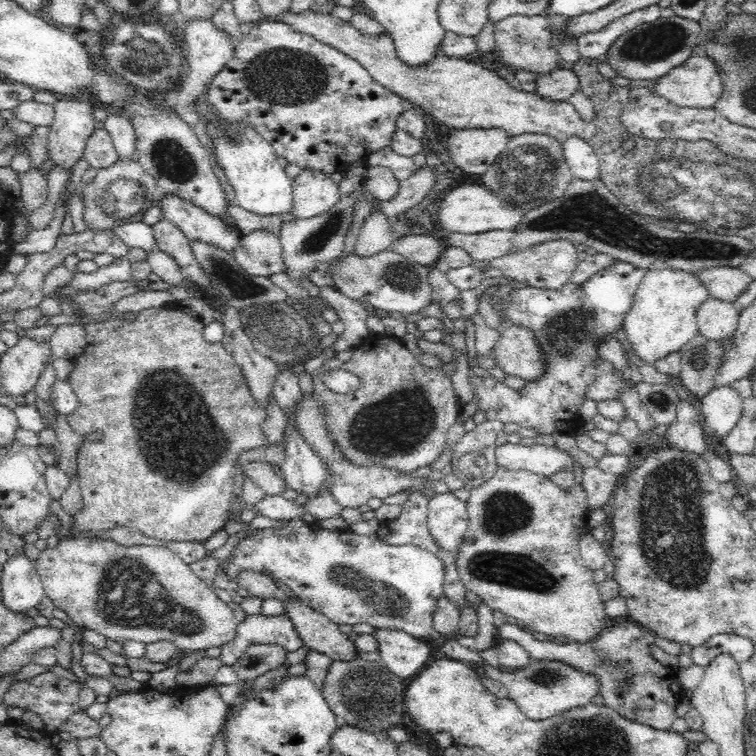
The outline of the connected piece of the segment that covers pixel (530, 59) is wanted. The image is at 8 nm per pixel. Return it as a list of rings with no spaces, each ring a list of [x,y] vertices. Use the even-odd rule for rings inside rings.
[[[508,16],[494,23],[495,46],[498,47],[498,65],[514,66],[517,70],[529,70],[543,74],[558,70],[561,56],[556,49],[556,37],[552,24],[546,16]]]

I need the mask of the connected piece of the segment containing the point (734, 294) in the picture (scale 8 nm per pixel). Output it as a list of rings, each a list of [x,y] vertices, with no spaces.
[[[721,266],[705,268],[693,275],[708,289],[709,296],[734,303],[753,279],[738,267]]]

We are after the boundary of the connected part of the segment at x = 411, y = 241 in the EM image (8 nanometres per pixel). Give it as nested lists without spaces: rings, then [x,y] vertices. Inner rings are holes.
[[[408,234],[392,241],[390,250],[427,267],[435,266],[440,255],[440,243],[430,234]]]

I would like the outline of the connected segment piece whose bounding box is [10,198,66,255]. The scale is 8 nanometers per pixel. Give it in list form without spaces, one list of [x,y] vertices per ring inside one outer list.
[[[60,198],[60,202],[56,204],[56,210],[54,210],[54,218],[46,228],[33,229],[29,232],[29,235],[11,246],[11,252],[14,254],[42,254],[42,252],[48,252],[52,250],[57,243],[58,237],[61,235],[61,226],[64,222],[66,214],[65,201]]]

